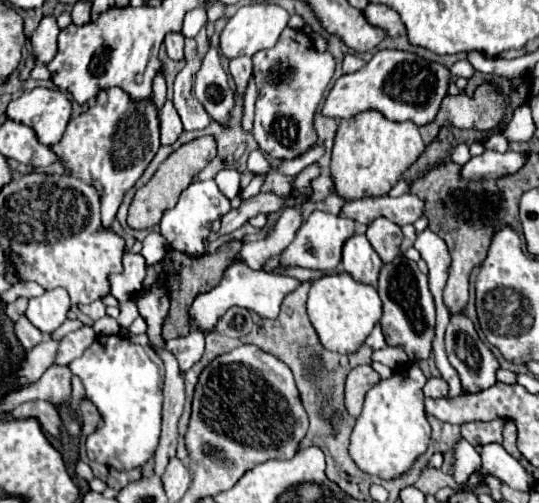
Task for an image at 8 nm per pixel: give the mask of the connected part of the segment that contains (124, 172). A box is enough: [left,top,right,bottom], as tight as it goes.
[50,86,160,228]

